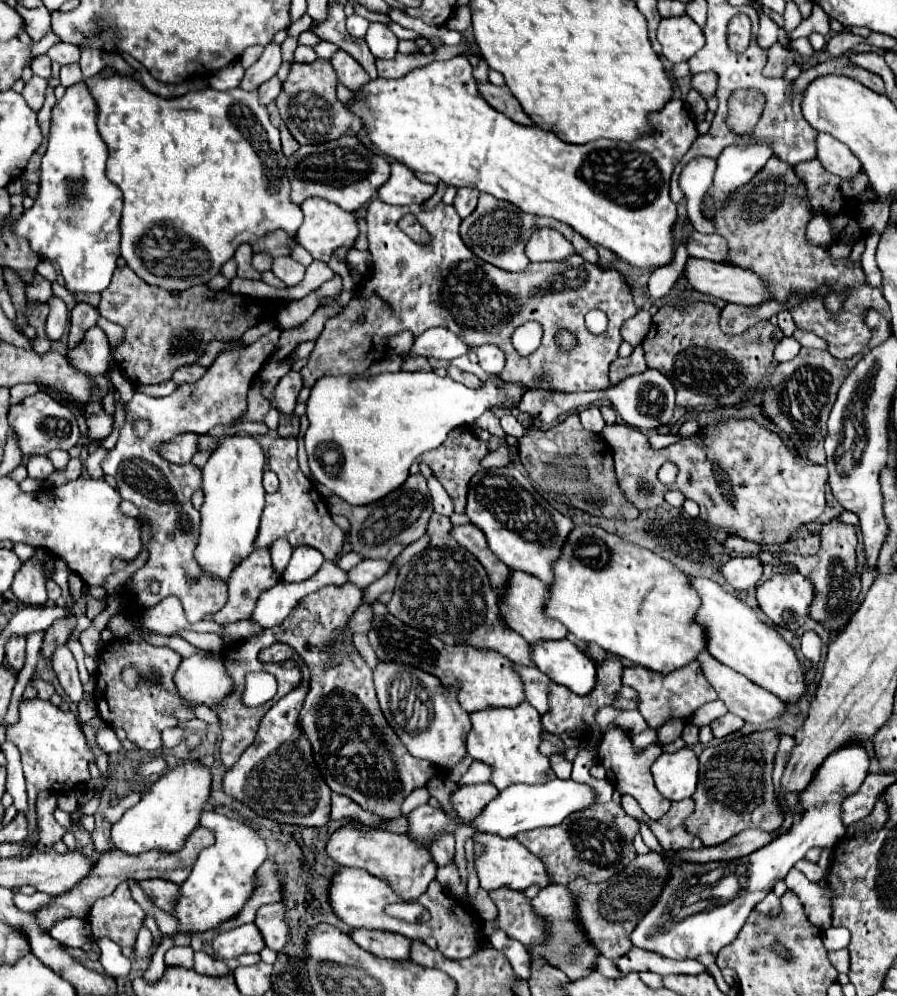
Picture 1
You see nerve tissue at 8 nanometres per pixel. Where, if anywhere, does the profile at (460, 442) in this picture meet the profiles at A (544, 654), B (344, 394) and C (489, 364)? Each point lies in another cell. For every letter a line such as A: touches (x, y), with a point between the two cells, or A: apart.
A: apart
B: touches (445, 439)
C: apart

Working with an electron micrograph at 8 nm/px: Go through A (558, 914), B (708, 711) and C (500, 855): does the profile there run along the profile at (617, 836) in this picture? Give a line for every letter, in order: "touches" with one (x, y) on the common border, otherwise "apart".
A: touches (557, 883)
B: apart
C: touches (536, 855)

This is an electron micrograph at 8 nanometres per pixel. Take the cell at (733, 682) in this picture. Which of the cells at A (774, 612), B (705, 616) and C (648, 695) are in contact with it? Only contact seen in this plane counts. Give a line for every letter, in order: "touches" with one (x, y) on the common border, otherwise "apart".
A: apart
B: touches (745, 676)
C: touches (706, 678)

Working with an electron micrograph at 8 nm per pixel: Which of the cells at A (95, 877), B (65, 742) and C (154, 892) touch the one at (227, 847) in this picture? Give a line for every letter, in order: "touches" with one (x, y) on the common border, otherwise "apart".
A: touches (201, 849)
B: apart
C: touches (176, 898)

